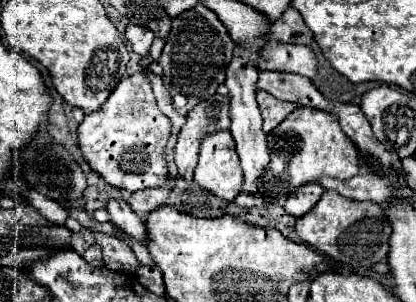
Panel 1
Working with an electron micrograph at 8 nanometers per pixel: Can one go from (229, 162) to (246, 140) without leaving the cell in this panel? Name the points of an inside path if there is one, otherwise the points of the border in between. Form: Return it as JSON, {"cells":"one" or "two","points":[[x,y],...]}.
{"cells":"two","points":[[229,130],[231,132],[231,135],[233,136],[233,139],[235,140],[236,150],[244,173],[243,192]]}

